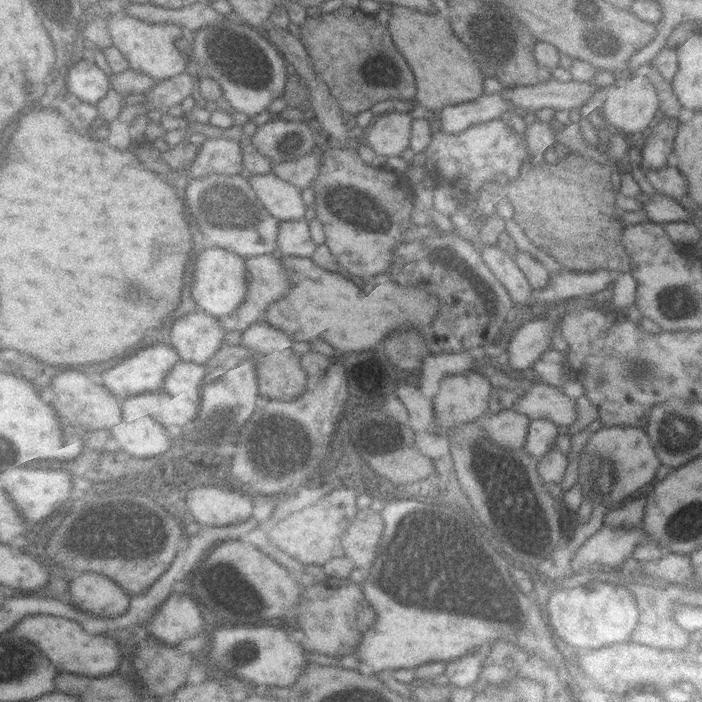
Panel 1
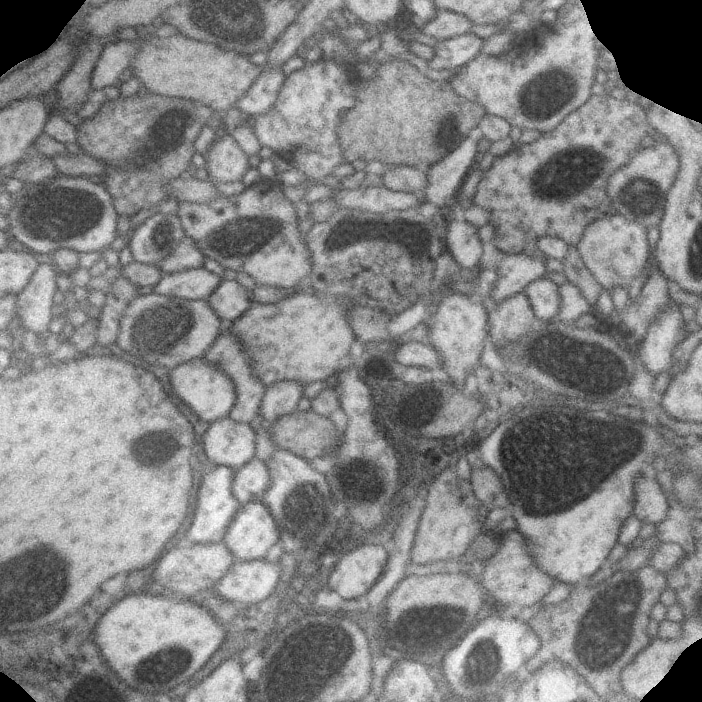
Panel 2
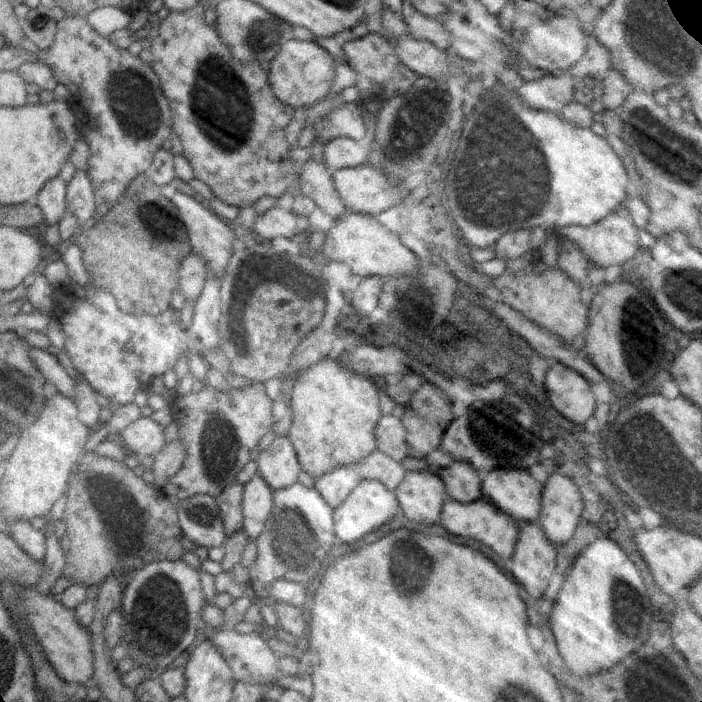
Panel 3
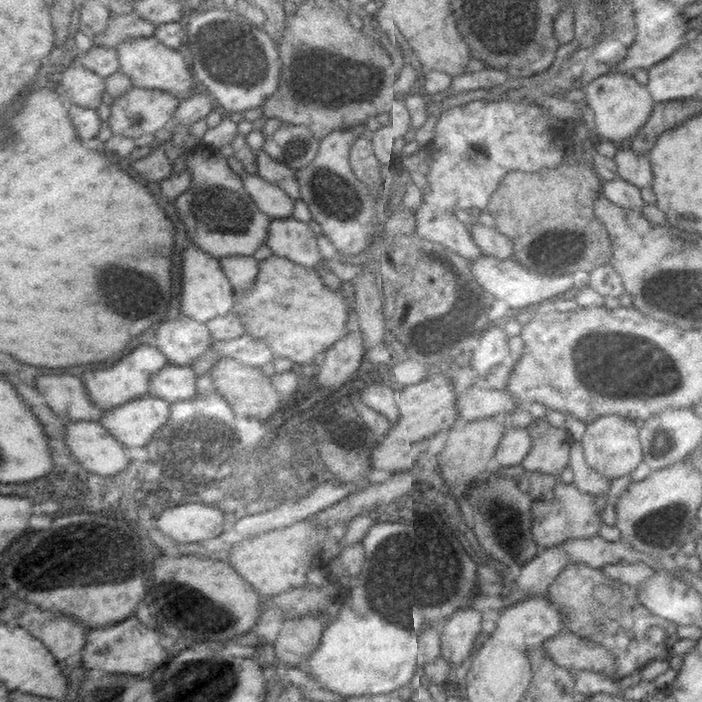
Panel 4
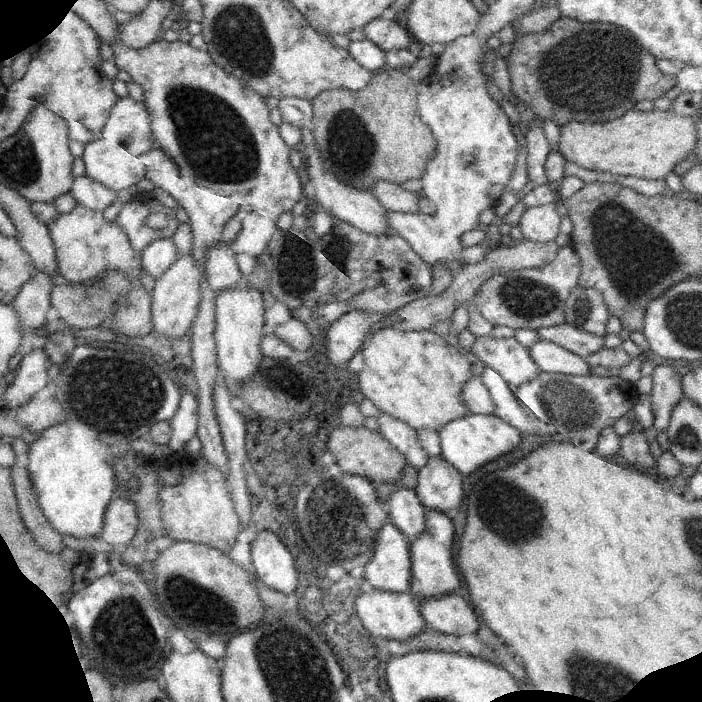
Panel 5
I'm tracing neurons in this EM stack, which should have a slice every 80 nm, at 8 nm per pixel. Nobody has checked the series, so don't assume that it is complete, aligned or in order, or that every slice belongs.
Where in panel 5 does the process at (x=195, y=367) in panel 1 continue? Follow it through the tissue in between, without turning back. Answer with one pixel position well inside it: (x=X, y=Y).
(x=403, y=508)

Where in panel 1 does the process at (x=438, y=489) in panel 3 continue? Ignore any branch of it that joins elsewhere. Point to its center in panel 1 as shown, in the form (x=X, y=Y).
(x=196, y=337)

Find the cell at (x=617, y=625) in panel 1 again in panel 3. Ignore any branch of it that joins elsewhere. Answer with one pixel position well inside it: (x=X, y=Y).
(x=555, y=44)

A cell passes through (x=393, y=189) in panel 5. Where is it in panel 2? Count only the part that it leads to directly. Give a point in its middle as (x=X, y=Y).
(x=403, y=178)

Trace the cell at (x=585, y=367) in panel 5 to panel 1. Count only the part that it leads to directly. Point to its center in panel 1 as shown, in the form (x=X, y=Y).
(x=282, y=201)

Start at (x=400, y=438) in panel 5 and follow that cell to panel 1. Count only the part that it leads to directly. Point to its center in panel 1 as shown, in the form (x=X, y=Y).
(x=260, y=337)

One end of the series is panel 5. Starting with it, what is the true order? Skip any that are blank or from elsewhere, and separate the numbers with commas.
5, 4, 3, 2, 1

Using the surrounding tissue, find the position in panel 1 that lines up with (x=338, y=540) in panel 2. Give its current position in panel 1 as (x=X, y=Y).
(x=220, y=467)

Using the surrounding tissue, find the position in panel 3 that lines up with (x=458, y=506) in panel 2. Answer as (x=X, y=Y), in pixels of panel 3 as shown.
(x=524, y=277)

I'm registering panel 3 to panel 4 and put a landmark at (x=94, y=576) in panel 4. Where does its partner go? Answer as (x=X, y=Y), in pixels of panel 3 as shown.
(x=669, y=449)

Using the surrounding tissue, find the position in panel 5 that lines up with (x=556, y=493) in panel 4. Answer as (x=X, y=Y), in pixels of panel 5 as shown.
(x=99, y=235)

